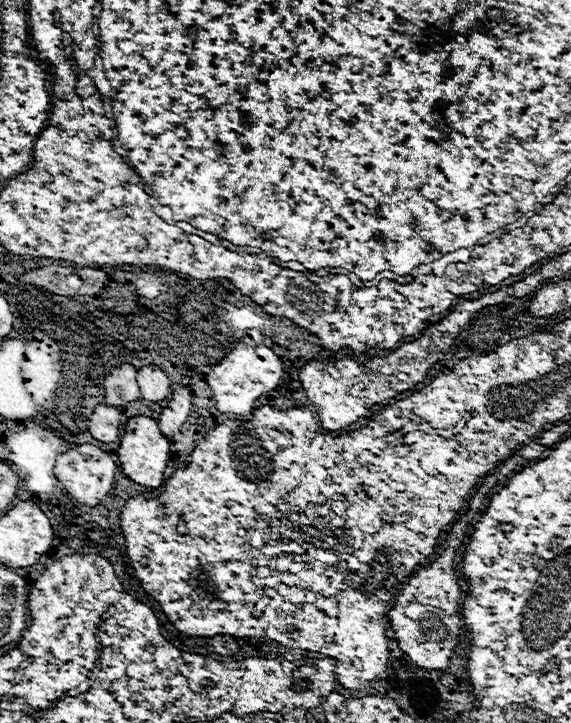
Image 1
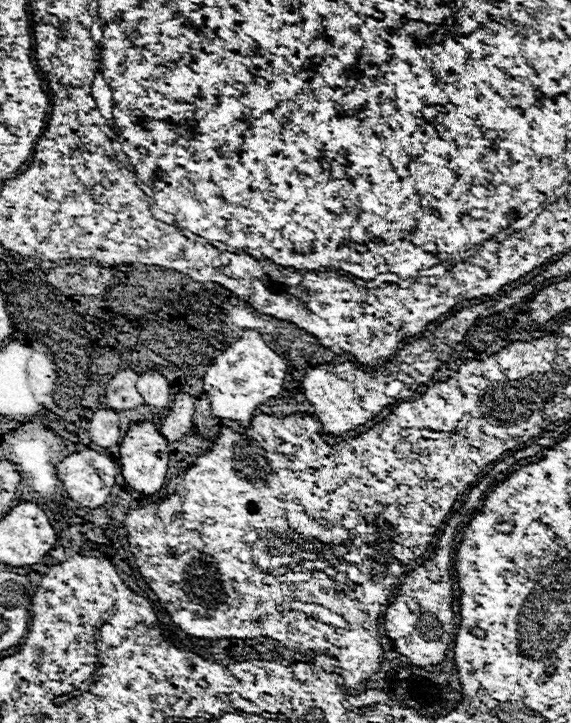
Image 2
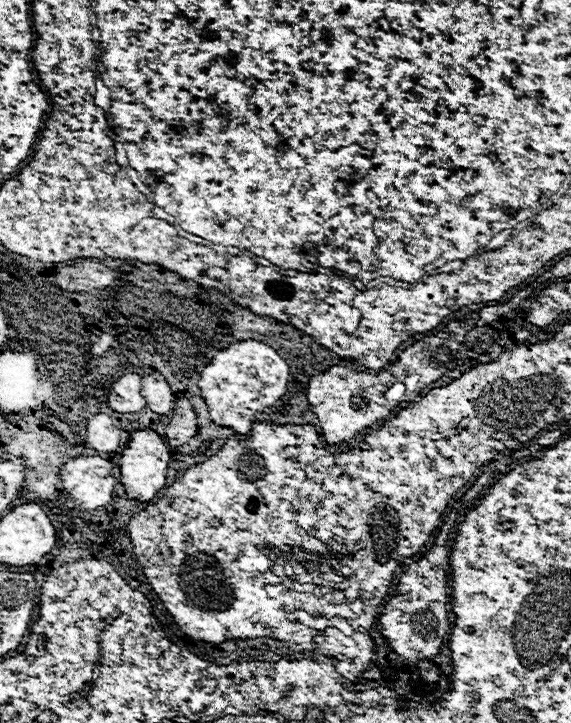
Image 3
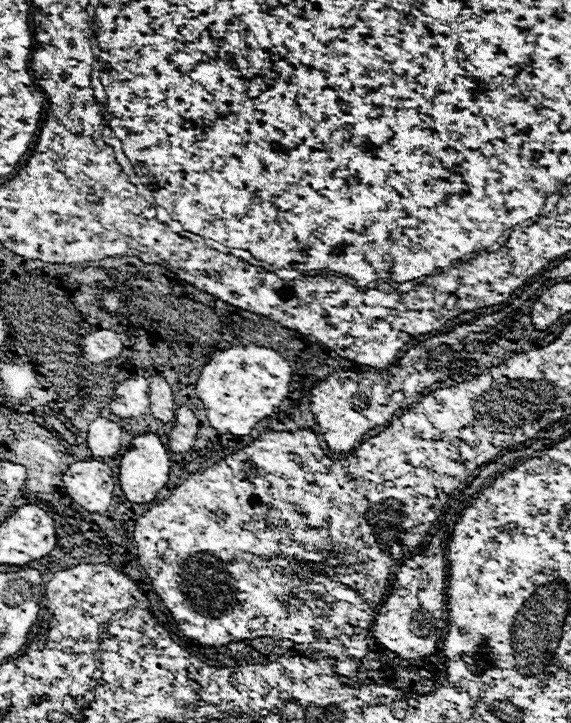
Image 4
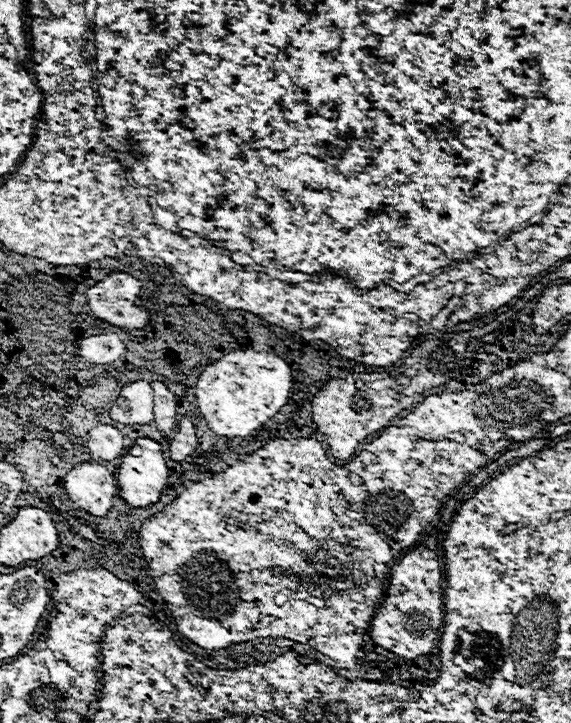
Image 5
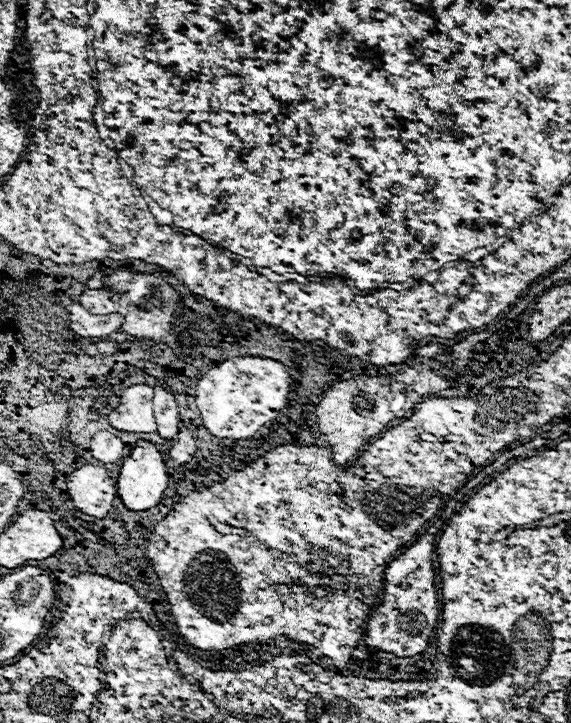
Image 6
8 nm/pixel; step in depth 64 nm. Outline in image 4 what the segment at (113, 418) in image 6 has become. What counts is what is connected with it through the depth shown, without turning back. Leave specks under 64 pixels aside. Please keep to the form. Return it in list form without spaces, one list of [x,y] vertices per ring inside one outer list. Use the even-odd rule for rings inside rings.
[[[134,376],[124,380],[116,388],[116,396],[110,402],[110,412],[124,418],[138,418],[150,412],[150,398],[148,398],[148,380],[142,376]]]

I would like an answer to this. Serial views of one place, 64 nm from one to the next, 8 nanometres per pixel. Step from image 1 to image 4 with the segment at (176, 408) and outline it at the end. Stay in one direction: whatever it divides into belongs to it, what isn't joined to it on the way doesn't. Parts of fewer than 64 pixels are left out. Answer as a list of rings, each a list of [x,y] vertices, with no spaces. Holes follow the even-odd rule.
[[[180,406],[174,414],[174,426],[168,434],[168,448],[172,454],[184,454],[192,448],[198,432],[198,420],[188,406]]]

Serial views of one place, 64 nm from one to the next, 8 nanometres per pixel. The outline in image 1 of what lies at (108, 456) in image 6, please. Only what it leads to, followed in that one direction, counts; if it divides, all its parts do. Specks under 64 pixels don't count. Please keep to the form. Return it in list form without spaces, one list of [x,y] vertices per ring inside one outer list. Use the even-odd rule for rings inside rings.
[[[104,404],[96,406],[88,424],[88,432],[92,434],[92,438],[96,438],[102,444],[118,444],[122,436],[120,410],[114,406],[104,406]]]

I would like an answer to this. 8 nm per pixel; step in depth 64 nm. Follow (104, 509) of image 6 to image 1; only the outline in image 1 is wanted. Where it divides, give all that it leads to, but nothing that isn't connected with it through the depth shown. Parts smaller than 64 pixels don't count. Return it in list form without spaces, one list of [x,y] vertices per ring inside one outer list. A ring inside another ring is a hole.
[[[80,444],[80,446],[70,448],[58,456],[54,474],[64,484],[64,488],[70,492],[70,496],[74,500],[78,500],[80,504],[86,504],[86,506],[98,506],[112,490],[116,464],[110,458],[110,454],[106,454],[104,450],[100,450],[92,444]]]

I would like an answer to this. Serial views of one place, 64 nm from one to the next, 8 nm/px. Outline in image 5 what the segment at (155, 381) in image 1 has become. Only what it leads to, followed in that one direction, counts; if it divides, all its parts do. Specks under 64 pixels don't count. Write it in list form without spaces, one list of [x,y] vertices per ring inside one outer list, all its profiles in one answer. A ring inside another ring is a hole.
[[[156,380],[150,386],[154,390],[154,422],[162,434],[168,434],[174,430],[174,426],[178,422],[176,420],[178,404],[174,400],[174,394],[166,388],[166,384]]]

